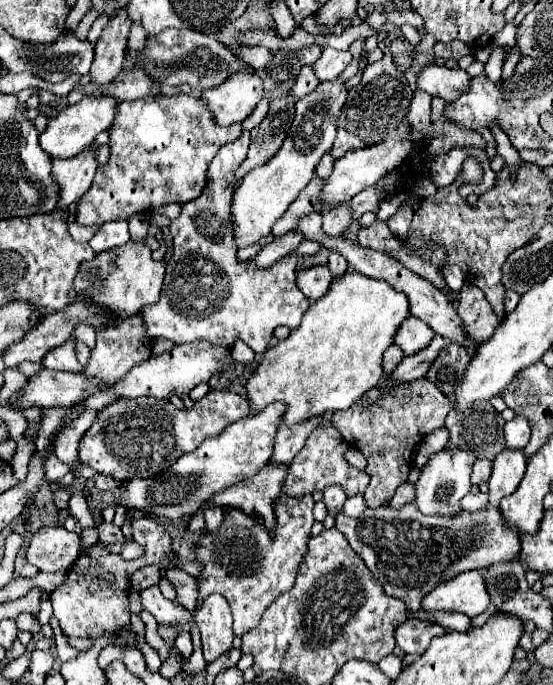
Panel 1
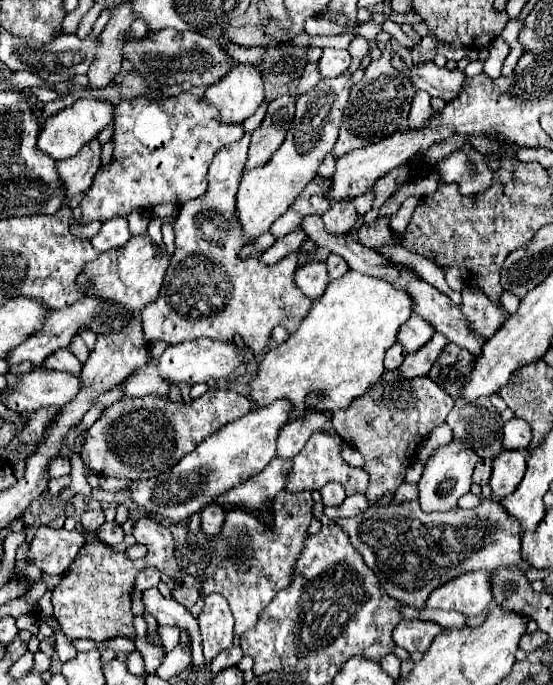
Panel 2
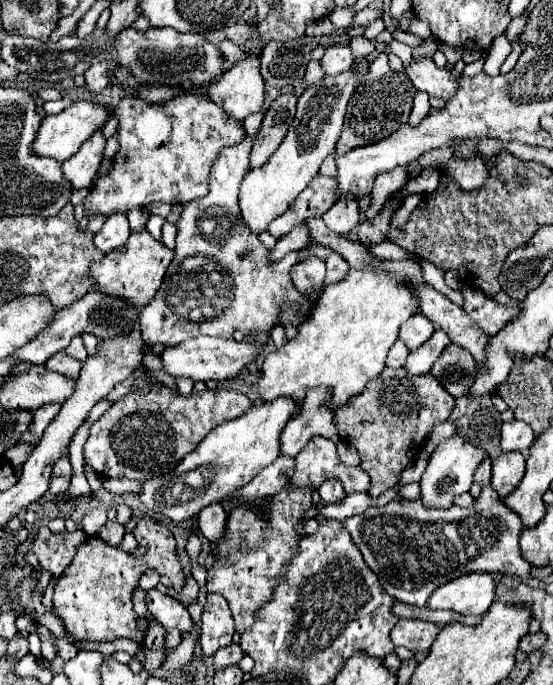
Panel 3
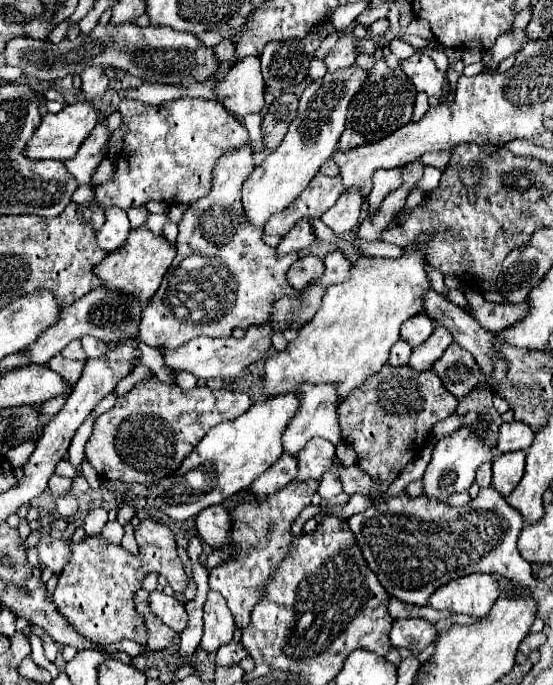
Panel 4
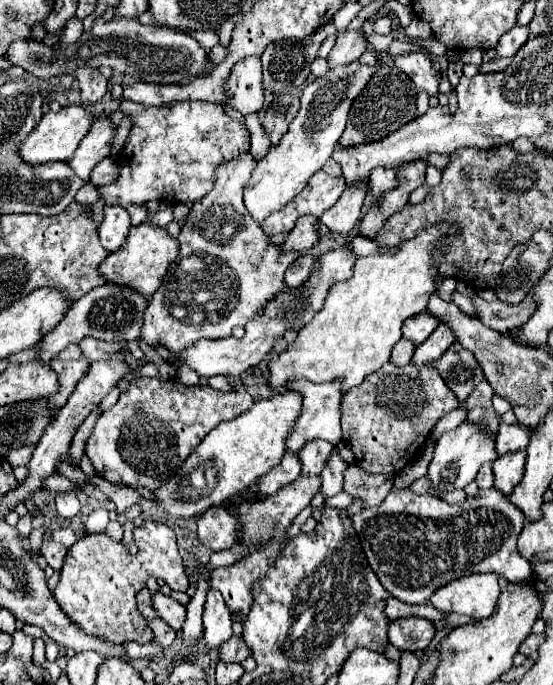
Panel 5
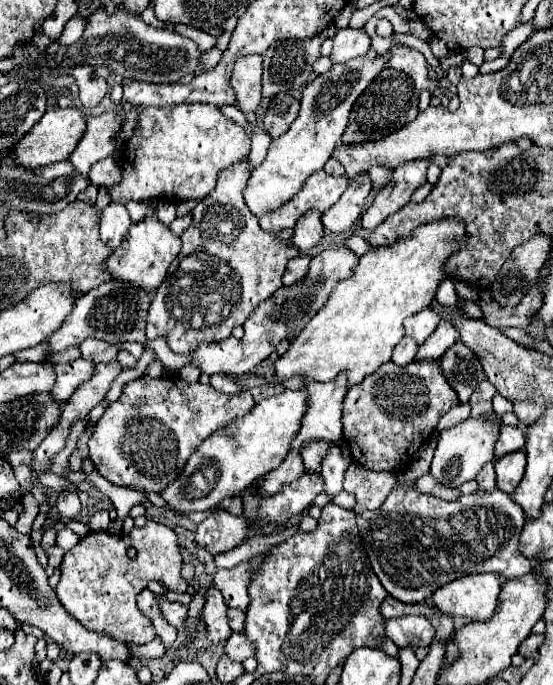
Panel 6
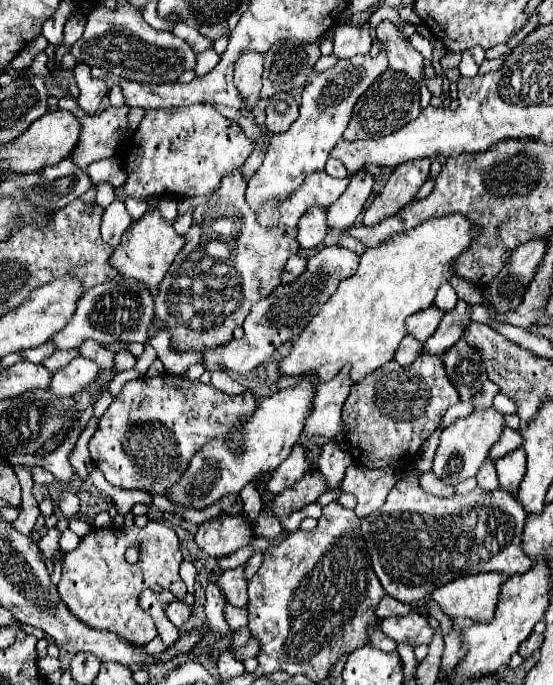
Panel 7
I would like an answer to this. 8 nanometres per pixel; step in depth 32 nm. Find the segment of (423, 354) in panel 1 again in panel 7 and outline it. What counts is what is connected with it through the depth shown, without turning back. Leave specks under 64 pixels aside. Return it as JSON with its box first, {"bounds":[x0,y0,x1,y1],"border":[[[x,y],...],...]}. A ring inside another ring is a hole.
{"bounds":[424,300,472,356],"border":[[[458,300],[456,306],[444,314],[438,330],[426,340],[424,354],[442,356],[452,344],[456,344],[462,338],[460,324],[464,324],[464,320],[472,320],[470,318],[470,304],[464,300]]]}

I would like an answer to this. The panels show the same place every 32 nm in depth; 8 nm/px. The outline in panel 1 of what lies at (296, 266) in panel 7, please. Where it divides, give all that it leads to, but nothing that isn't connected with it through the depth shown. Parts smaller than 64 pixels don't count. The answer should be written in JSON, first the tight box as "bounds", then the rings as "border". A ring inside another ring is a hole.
{"bounds":[296,266,333,300],"border":[[[312,266],[306,270],[300,270],[296,274],[296,284],[298,288],[304,292],[306,298],[310,300],[318,300],[326,294],[330,282],[333,278],[330,276],[328,266]]]}

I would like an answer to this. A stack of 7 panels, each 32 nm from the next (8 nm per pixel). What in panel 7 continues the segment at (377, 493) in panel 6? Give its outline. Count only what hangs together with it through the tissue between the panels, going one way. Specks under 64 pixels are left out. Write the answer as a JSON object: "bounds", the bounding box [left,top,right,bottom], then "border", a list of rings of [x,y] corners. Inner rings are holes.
{"bounds":[344,466,398,520],"border":[[[350,466],[344,478],[344,492],[354,494],[358,498],[358,504],[354,512],[360,520],[368,518],[372,512],[380,510],[388,492],[398,482],[394,468],[378,468],[370,470],[364,466]]]}

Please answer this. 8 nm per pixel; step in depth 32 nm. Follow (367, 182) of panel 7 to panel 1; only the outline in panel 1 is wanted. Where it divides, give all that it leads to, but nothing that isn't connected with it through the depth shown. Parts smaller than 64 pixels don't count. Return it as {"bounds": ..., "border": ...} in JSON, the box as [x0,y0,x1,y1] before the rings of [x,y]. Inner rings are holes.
{"bounds":[322,204,354,236],"border":[[[338,204],[336,208],[330,208],[322,214],[322,229],[330,236],[344,234],[344,230],[354,222],[352,208],[348,204]]]}

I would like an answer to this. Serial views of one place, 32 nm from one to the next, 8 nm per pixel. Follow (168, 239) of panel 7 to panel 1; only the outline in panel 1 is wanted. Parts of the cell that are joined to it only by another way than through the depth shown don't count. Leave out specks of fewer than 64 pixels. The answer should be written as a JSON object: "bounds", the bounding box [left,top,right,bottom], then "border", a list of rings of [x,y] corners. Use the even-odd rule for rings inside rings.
{"bounds":[74,240,166,316],"border":[[[128,240],[128,244],[100,252],[94,260],[84,262],[76,274],[74,288],[80,300],[100,302],[116,316],[140,314],[146,306],[156,304],[164,280],[166,260],[152,260],[152,248],[144,240]]]}

